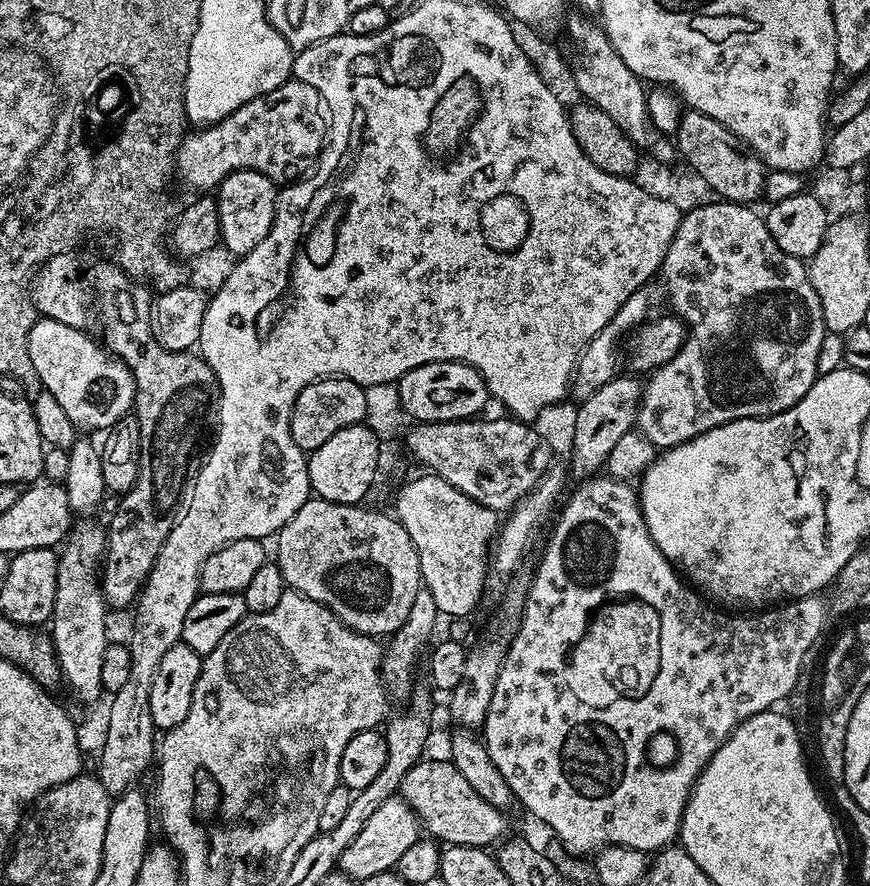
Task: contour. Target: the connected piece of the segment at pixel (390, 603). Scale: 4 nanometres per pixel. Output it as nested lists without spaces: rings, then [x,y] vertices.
[[[309,498],[302,506],[302,510],[298,510],[298,514],[294,514],[294,518],[290,518],[290,522],[286,522],[286,526],[282,526],[275,537],[276,556],[274,556],[274,563],[282,570],[282,578],[291,591],[300,592],[306,598],[326,606],[338,619],[346,626],[353,628],[355,632],[361,632],[367,636],[377,638],[388,638],[393,633],[396,633],[403,626],[403,623],[406,622],[410,608],[414,606],[415,594],[422,586],[418,550],[414,550],[414,542],[410,542],[410,534],[406,534],[406,530],[400,524],[400,521],[396,519],[395,515],[388,513],[387,516],[384,512],[375,512],[372,508],[364,507],[354,504],[335,504],[329,500]]]

